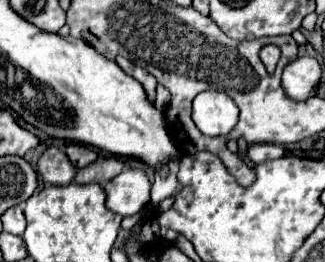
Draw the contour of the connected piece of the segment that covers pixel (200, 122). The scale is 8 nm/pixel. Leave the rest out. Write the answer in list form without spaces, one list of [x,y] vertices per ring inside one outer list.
[[[220,91],[198,93],[192,103],[192,119],[196,127],[210,137],[228,133],[239,119],[236,103]]]

